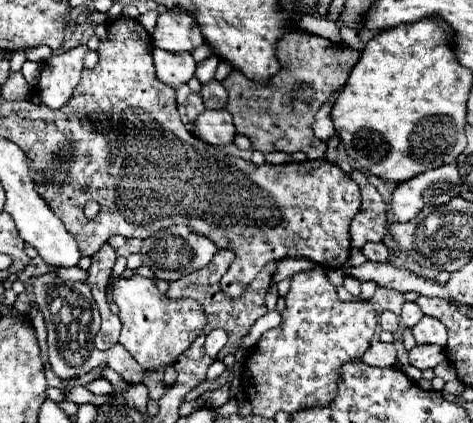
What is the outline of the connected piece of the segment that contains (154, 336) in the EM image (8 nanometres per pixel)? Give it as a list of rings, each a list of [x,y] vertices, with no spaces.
[[[139,274],[131,278],[113,278],[113,282],[107,284],[107,294],[111,294],[113,302],[119,306],[119,318],[123,324],[119,342],[145,370],[171,366],[205,326],[205,314],[197,302],[171,300],[157,290],[151,278],[143,278]]]

